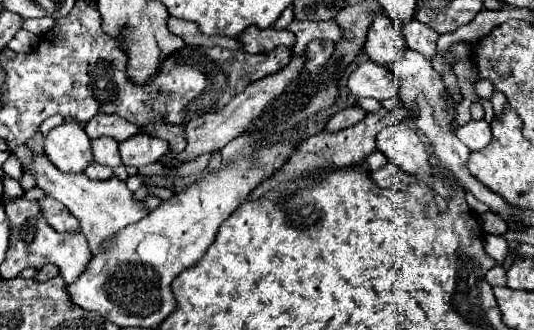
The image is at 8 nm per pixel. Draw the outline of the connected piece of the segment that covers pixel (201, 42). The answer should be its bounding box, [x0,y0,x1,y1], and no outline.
[169,17,241,49]

